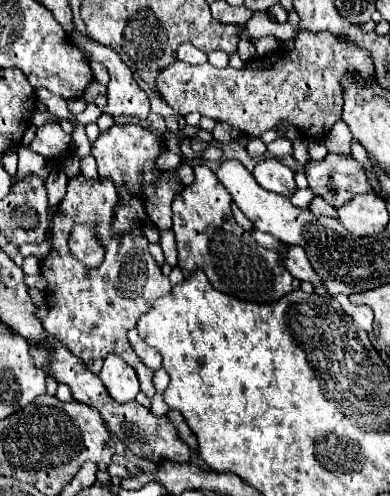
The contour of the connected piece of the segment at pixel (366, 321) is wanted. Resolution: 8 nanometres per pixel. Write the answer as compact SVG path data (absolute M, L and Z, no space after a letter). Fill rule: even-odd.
M336 296L344 312L366 332L372 332L372 310L368 306L354 306L346 296Z

